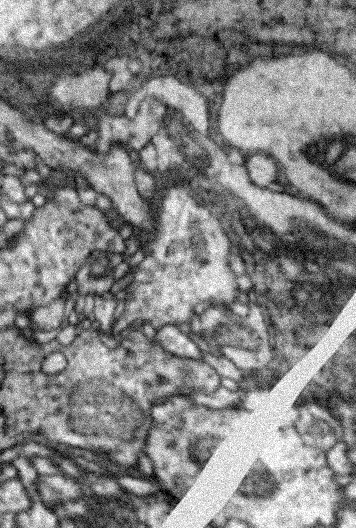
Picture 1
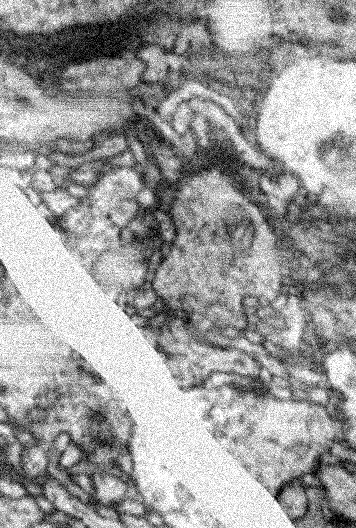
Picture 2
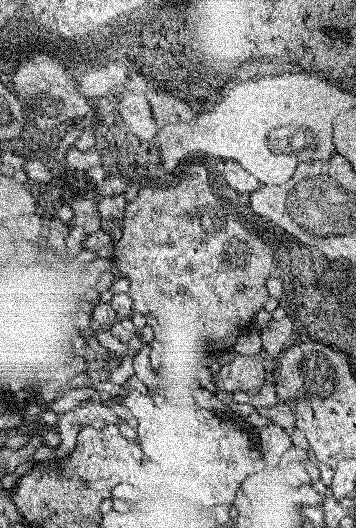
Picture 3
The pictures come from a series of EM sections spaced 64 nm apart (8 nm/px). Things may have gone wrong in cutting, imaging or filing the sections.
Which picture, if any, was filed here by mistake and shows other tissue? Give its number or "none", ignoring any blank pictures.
none

